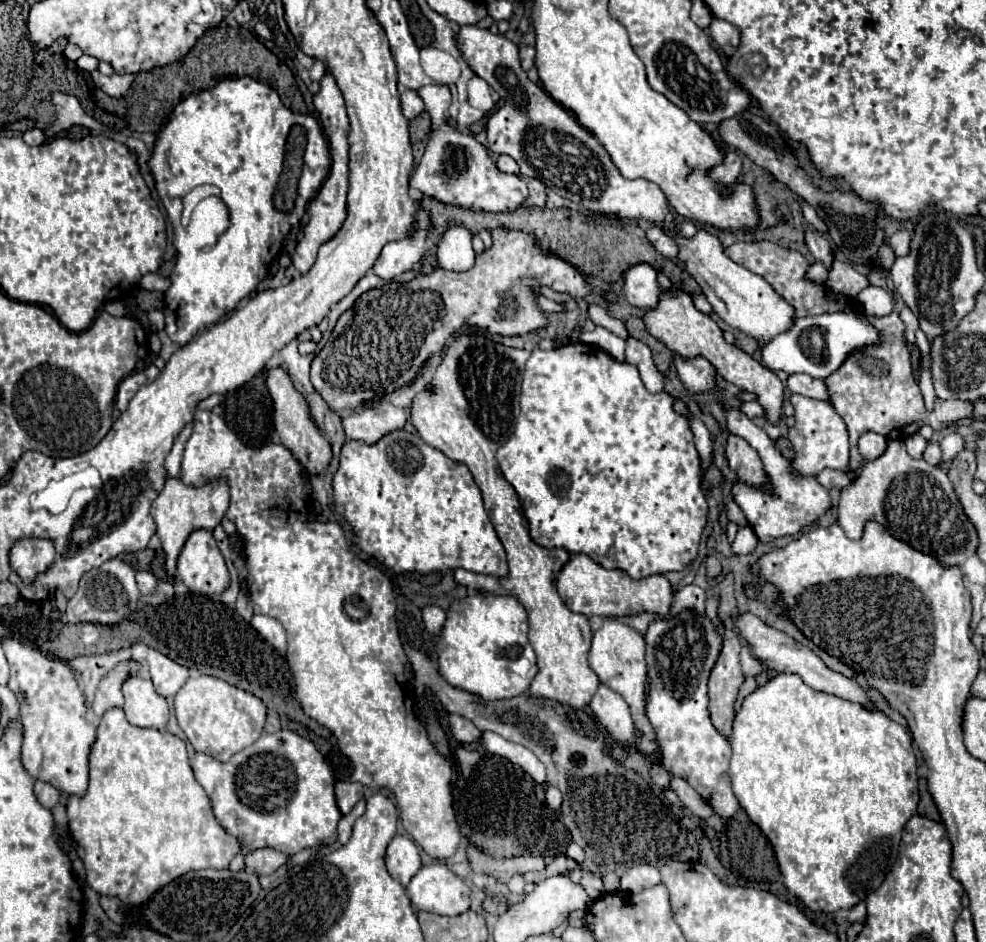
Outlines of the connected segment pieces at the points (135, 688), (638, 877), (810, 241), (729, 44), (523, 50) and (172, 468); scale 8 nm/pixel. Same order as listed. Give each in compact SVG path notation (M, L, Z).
M132 676L122 684L122 694L126 698L122 710L130 724L140 728L166 730L168 722L168 704L160 698L150 680Z
M652 864L632 866L622 874L622 892L640 894L646 888L660 884L660 872Z
M808 230L808 232L804 232L804 242L806 242L808 250L812 252L812 256L816 260L824 262L826 268L830 268L832 254L830 254L830 240L828 240L828 236L822 236L816 230Z
M714 18L712 24L710 24L710 36L724 50L726 56L732 56L738 50L740 30L736 26L732 26L730 22L724 22L724 20Z
M520 46L520 60L526 72L534 66L534 58L536 58L536 50L532 46Z
M186 426L186 428L180 432L180 436L176 438L176 442L174 442L174 446L172 446L170 456L166 458L166 470L168 470L168 476L178 476L178 472L180 472L180 458L182 458L184 442L186 442L190 430L192 430L192 426Z

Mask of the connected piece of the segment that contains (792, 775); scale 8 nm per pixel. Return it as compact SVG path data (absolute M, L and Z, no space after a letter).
M782 672L782 674L776 674L772 680L768 680L766 684L758 686L752 694L748 694L744 698L740 710L734 716L730 746L732 746L730 780L732 780L734 796L738 798L740 806L746 810L750 820L754 824L758 824L760 830L770 840L776 860L780 864L784 886L788 888L790 894L798 896L810 910L830 914L836 910L850 910L854 904L864 900L874 888L878 888L884 882L886 874L890 872L892 864L896 862L904 824L916 814L916 806L919 802L917 760L914 750L912 750L912 740L900 724L890 720L880 710L870 710L866 706L842 700L834 694L816 692L808 684L804 684L798 674Z

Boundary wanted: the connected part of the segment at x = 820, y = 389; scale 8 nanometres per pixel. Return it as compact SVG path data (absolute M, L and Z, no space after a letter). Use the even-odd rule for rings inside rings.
M792 374L792 376L788 376L786 386L794 394L802 394L802 396L808 396L808 398L818 398L818 400L828 400L828 392L826 392L824 382L812 378L812 376Z

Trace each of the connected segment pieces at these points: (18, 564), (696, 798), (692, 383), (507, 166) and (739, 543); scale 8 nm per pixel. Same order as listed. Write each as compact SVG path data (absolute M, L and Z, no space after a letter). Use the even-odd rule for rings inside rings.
M20 538L10 550L10 566L26 586L32 586L38 580L38 574L50 570L54 558L54 542L46 538Z
M672 778L672 788L678 794L678 798L682 800L684 808L688 808L692 814L696 814L700 818L708 818L714 814L712 806L708 802L704 802L704 798L700 798L700 794L696 794L696 790L692 790L692 786L688 786L688 782L684 782L680 778Z
M674 356L674 362L678 368L678 378L690 392L706 392L708 388L714 386L716 370L708 360L704 358L684 360L680 356Z
M506 154L498 158L496 166L498 166L498 170L502 170L502 172L506 172L506 174L518 174L518 164L516 164L516 160L514 160L514 158L508 158Z
M744 526L744 528L738 530L736 540L732 542L732 552L734 554L750 554L750 552L754 552L756 544L758 544L756 534L752 532L750 526Z

